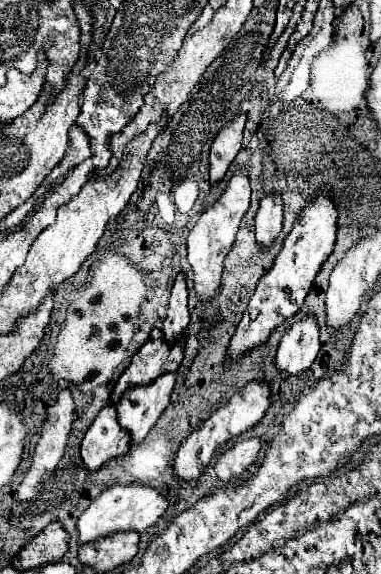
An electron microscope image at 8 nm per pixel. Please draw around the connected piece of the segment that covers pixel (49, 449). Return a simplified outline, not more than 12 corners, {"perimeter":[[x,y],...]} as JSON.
{"perimeter":[[70,391],[46,409],[32,467],[16,491],[18,503],[36,495],[64,455],[74,421]]}

